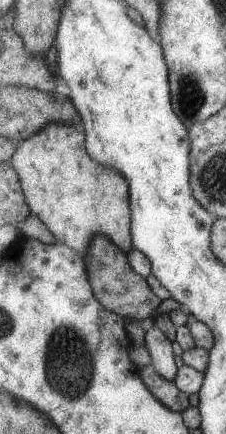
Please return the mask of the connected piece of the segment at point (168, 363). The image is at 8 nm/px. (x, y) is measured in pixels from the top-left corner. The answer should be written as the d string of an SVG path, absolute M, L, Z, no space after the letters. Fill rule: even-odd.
M156 325L146 329L145 347L152 357L154 370L162 378L173 381L179 369L174 360L175 355L172 349L172 343Z

